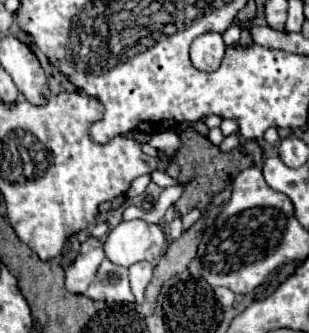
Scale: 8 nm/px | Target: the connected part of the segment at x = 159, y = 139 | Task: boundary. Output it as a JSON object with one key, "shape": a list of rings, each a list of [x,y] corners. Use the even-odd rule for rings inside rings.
{"shape":[[[169,129],[169,131],[163,131],[163,133],[155,133],[149,143],[155,149],[159,149],[159,151],[167,153],[169,157],[173,157],[181,147],[181,137],[179,137],[177,129]]]}

